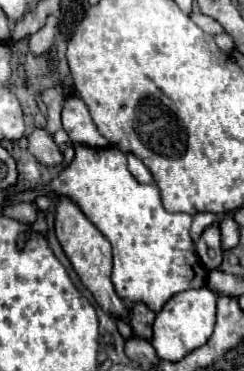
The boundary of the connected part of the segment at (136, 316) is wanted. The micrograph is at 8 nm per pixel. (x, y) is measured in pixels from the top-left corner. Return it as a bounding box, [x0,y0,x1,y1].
[130,303,156,341]

